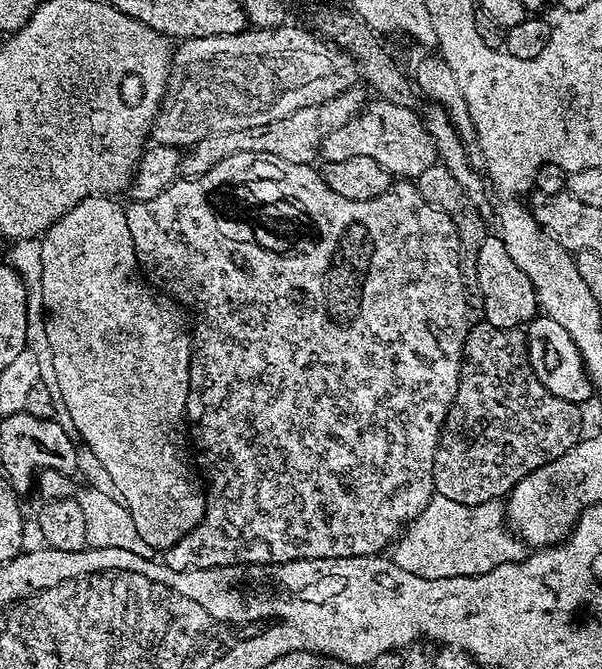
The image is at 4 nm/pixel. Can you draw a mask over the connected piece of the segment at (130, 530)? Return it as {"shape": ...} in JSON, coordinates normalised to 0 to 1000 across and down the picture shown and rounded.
{"shape":[[[135,662],[126,671],[126,697],[131,710],[140,710],[159,729],[135,728],[130,746],[135,753],[138,779],[143,783],[143,813],[150,819],[188,819],[189,822],[216,822],[216,828],[251,833],[256,821],[243,816],[243,810],[229,800],[223,788],[223,774],[216,774],[216,762],[198,747],[196,726],[176,709],[176,697],[156,685],[156,673]]]}

